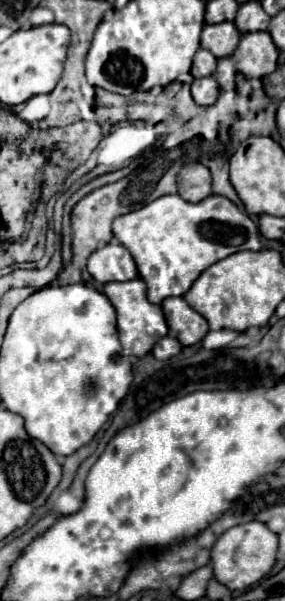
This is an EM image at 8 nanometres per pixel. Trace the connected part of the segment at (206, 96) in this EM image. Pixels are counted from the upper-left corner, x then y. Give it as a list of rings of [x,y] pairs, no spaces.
[[[204,77],[204,79],[194,79],[192,83],[192,97],[198,105],[212,105],[218,99],[220,87],[214,77]]]

